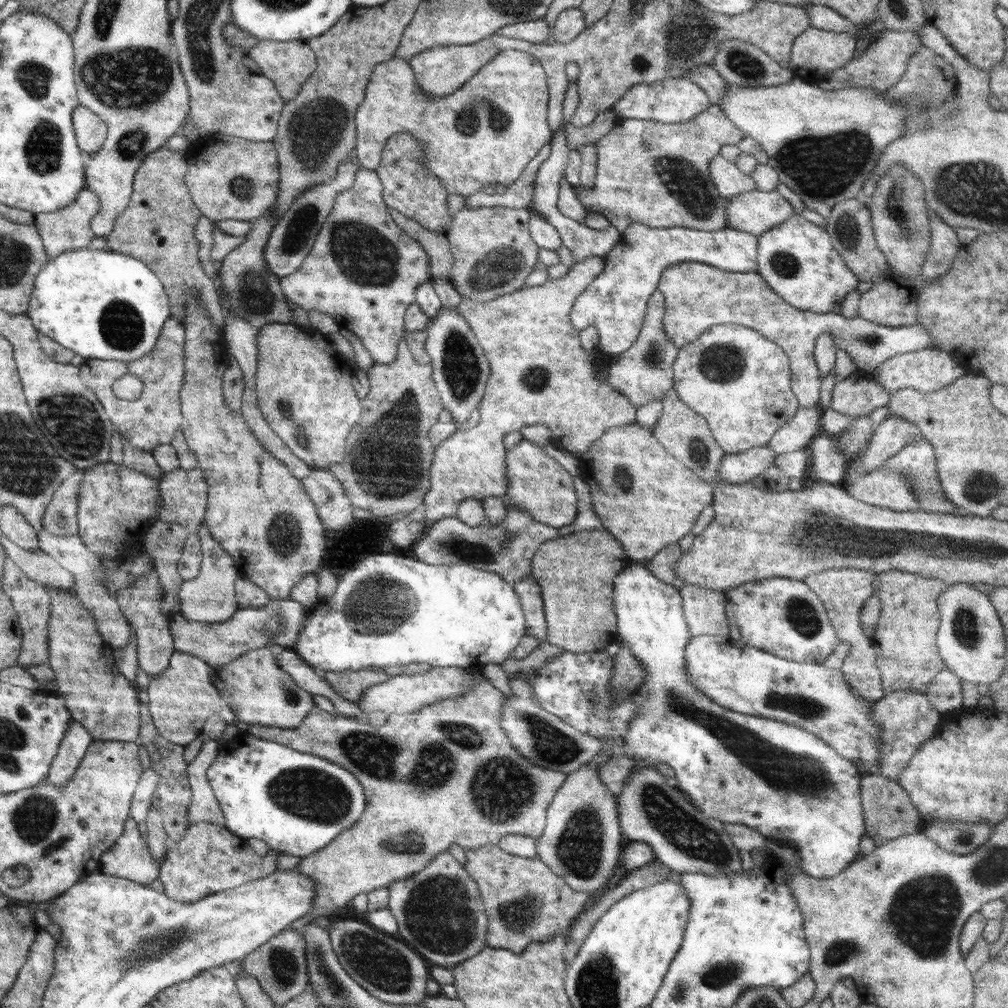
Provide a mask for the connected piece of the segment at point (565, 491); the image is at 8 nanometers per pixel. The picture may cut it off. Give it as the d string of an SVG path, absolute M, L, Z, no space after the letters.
M522 439L513 449L506 450L506 504L523 508L534 519L555 529L567 528L577 517L577 494L572 476L554 457L538 445Z

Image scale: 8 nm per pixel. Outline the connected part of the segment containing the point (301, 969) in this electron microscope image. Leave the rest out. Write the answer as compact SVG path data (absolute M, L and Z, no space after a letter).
M286 928L261 944L248 956L242 964L242 972L258 979L262 990L273 1000L276 1006L285 1005L291 998L298 996L309 986L306 962L306 941L303 934L292 928Z

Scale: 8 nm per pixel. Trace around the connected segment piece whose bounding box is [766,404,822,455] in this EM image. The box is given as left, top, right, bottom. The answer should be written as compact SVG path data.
M817 404L799 406L796 414L772 435L767 447L778 455L805 449L821 432L821 414Z

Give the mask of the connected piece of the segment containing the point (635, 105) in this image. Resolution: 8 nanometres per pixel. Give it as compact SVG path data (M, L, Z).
M674 77L630 86L612 111L620 119L657 120L665 124L678 124L694 119L710 105L709 96L697 84L688 77Z

